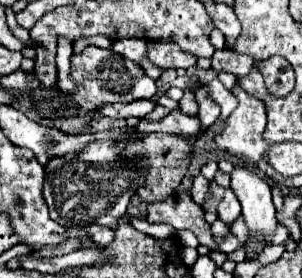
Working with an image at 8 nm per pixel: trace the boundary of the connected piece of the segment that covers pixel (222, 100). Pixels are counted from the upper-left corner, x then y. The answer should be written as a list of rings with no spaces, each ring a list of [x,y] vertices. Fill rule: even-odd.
[[[214,78],[212,82],[208,82],[208,96],[222,108],[222,112],[218,116],[218,122],[224,122],[232,114],[232,110],[236,108],[236,104],[238,104],[236,96],[230,90],[226,90],[218,78]]]

